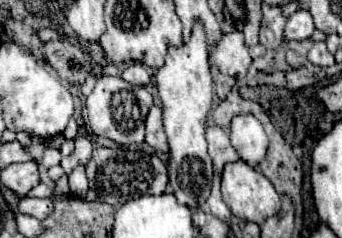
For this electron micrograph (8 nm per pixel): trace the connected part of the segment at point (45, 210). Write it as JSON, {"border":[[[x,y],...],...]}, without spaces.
{"border":[[[25,196],[19,202],[19,212],[45,220],[53,212],[53,202],[51,202],[51,198],[27,198]]]}

